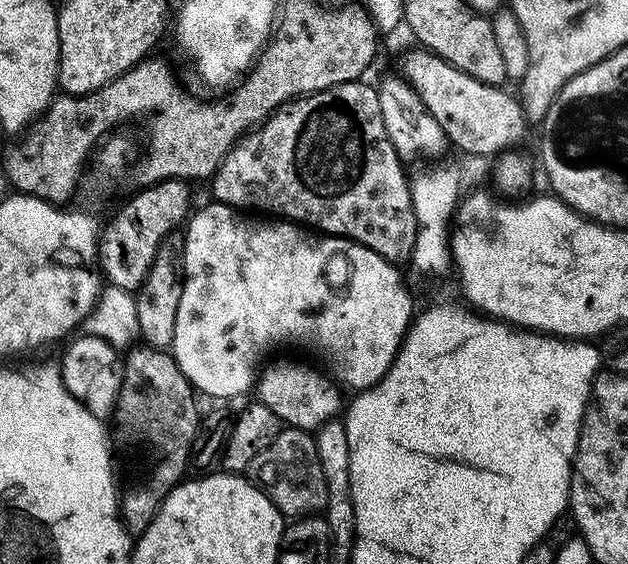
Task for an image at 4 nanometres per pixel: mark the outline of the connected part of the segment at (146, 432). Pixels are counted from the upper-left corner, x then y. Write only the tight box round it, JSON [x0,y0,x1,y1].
[110,346,202,530]

